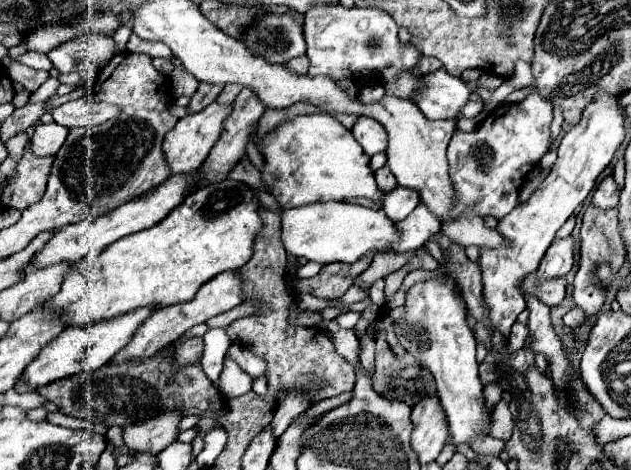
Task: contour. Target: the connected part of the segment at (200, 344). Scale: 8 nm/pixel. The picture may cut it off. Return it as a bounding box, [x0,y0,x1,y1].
[174,337,204,365]

